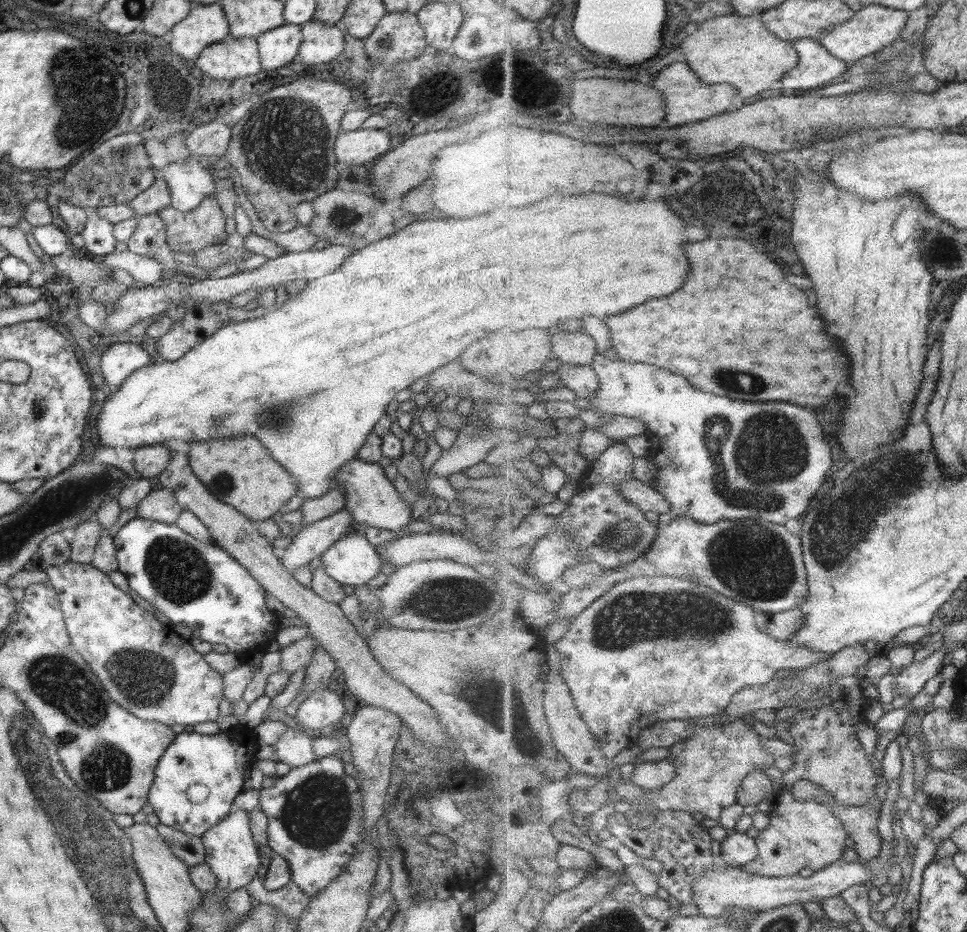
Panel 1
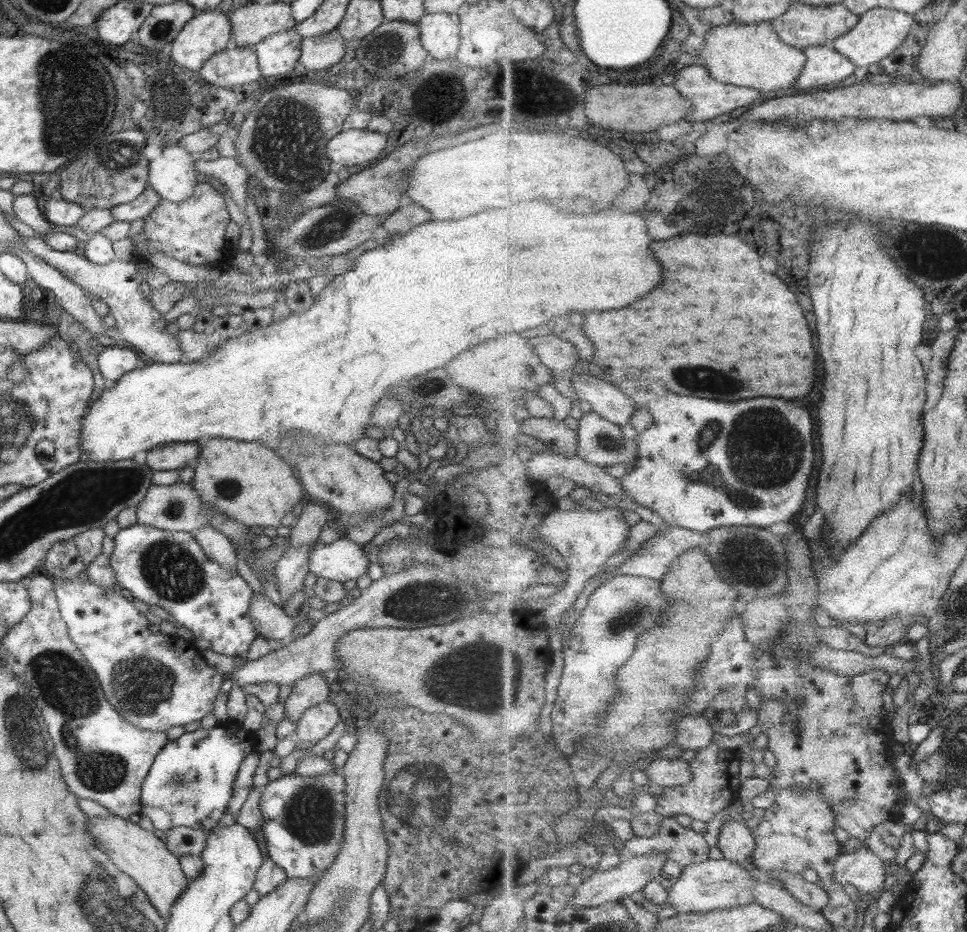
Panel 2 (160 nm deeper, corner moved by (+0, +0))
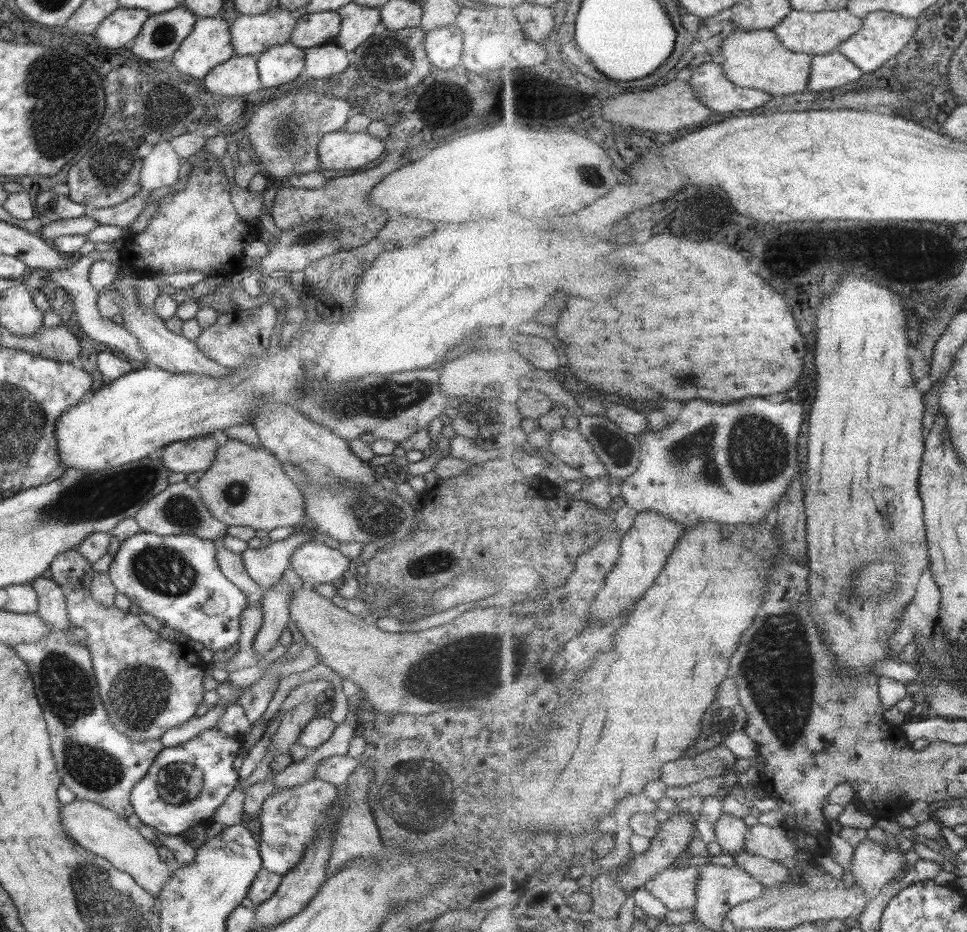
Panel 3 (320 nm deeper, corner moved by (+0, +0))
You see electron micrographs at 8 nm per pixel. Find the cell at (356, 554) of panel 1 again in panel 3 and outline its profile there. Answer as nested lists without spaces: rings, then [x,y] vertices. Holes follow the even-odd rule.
[[[305,542],[289,555],[288,568],[305,586],[314,588],[341,577],[345,570],[352,570],[355,561],[343,556],[339,550],[327,548],[319,542]]]

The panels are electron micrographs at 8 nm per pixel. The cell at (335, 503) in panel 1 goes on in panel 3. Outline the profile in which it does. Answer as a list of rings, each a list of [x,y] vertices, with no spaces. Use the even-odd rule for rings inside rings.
[[[302,528],[294,532],[293,536],[275,541],[269,546],[261,546],[258,550],[246,548],[241,554],[246,573],[261,589],[268,590],[280,580],[288,568],[289,555],[293,550],[309,541],[311,541],[309,530]]]

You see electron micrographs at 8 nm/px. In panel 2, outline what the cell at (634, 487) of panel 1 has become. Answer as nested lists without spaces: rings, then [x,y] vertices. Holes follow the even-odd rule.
[[[541,451],[540,453],[525,453],[525,463],[528,478],[545,482],[545,479],[553,476],[563,476],[580,487],[589,490],[599,490],[610,497],[620,496],[619,500],[628,498],[633,504],[639,504],[629,493],[625,493],[619,478],[611,475],[606,468],[596,466],[583,460],[578,455],[564,457],[553,451]]]

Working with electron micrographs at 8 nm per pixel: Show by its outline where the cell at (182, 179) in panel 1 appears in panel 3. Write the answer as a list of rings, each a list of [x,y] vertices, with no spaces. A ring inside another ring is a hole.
[[[159,142],[141,158],[138,181],[144,192],[155,188],[171,187],[176,182],[182,159],[173,152],[170,142]]]

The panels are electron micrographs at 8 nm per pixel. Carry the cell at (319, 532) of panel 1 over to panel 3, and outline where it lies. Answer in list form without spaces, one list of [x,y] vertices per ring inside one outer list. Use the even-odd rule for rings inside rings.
[[[287,568],[280,580],[265,591],[261,597],[261,613],[263,622],[252,640],[254,657],[261,659],[264,654],[275,648],[279,643],[279,636],[285,630],[289,619],[288,596],[291,591],[304,585],[302,579],[298,577],[290,568]]]

